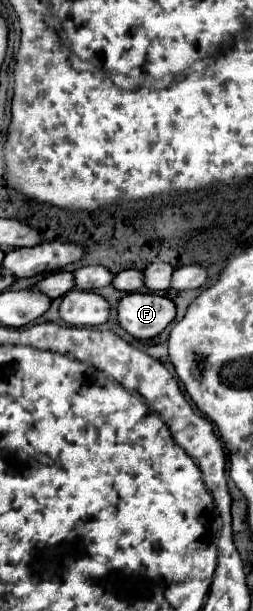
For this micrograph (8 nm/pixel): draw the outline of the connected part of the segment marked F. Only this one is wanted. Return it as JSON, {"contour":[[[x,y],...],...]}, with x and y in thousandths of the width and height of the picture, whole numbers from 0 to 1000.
{"contour":[[[502,481],[470,501],[478,534],[534,553],[605,553],[692,520],[684,491],[628,481]]]}

